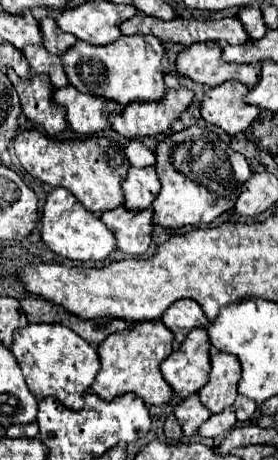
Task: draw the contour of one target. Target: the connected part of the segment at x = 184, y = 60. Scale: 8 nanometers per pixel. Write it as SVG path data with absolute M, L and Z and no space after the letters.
M195 43L185 47L175 59L177 73L189 77L191 81L203 83L205 87L217 87L229 79L241 81L247 87L253 87L261 77L261 67L253 63L227 63L221 57L221 47L217 43Z

